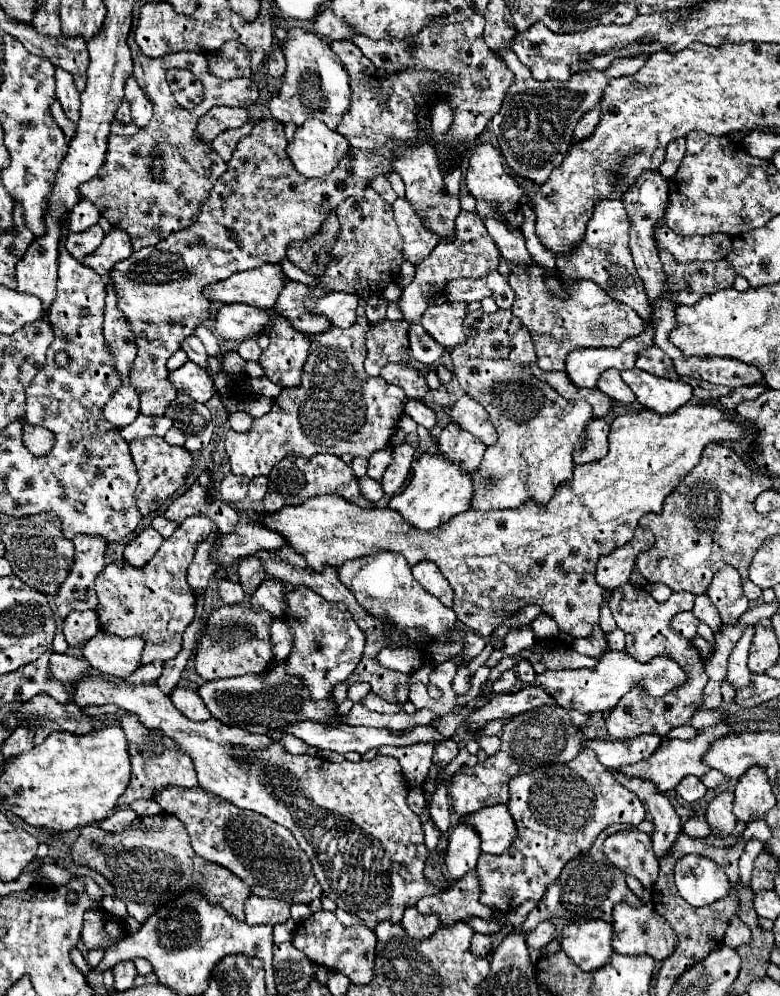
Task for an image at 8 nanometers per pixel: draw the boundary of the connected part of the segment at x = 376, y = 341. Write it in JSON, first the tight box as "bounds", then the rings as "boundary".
{"bounds":[366,320,410,376],"boundary":[[[382,320],[370,326],[366,334],[366,372],[370,376],[378,376],[380,370],[388,362],[396,364],[408,364],[410,360],[410,346],[406,338],[406,328],[410,324],[406,320],[390,322]]]}

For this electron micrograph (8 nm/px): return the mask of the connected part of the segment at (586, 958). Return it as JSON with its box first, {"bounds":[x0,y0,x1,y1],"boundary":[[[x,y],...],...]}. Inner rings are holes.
{"bounds":[560,920,612,972],"boundary":[[[604,920],[572,922],[562,930],[560,950],[584,972],[598,970],[612,956],[612,924]]]}

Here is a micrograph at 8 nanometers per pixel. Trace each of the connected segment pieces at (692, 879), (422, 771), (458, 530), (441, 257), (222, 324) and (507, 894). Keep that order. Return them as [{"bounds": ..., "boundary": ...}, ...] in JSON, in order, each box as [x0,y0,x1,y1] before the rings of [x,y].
[{"bounds":[676,854,730,906],"boundary":[[[688,854],[676,864],[676,888],[692,906],[708,906],[730,894],[730,882],[724,870],[698,854]]]},{"bounds":[378,742,434,788],"boundary":[[[426,742],[403,747],[381,746],[378,753],[385,756],[394,756],[404,770],[404,778],[406,778],[408,786],[414,788],[414,786],[422,786],[422,782],[428,776],[428,770],[432,766],[434,746],[426,744]]]},{"bounds":[246,404,742,638],"boundary":[[[684,404],[682,408],[666,416],[660,416],[652,410],[624,414],[612,422],[608,454],[594,464],[576,466],[572,480],[568,480],[544,508],[538,508],[530,500],[516,510],[478,512],[470,508],[430,532],[408,526],[402,516],[390,508],[360,508],[340,498],[338,494],[314,496],[304,504],[288,506],[276,510],[274,514],[248,508],[246,516],[250,522],[258,522],[282,534],[286,542],[306,558],[308,566],[314,572],[322,572],[324,566],[340,568],[348,560],[382,550],[402,554],[410,566],[422,560],[436,562],[454,590],[452,610],[456,612],[458,622],[466,624],[484,638],[488,638],[504,622],[504,618],[510,618],[512,614],[524,610],[528,604],[540,606],[560,626],[562,632],[570,634],[572,638],[584,638],[594,628],[598,628],[598,610],[606,596],[606,590],[602,590],[602,586],[598,586],[594,578],[598,556],[606,556],[618,546],[630,542],[638,520],[644,514],[658,514],[662,510],[664,498],[700,462],[706,444],[738,438],[742,438],[742,428],[736,422],[730,422],[730,416],[718,406]]]},{"bounds":[400,212,500,320],"boundary":[[[460,212],[456,218],[456,238],[452,242],[440,242],[432,254],[422,260],[422,264],[416,270],[414,280],[402,290],[400,296],[400,308],[406,320],[416,320],[422,316],[422,312],[426,310],[424,306],[428,304],[428,298],[438,294],[442,290],[442,286],[448,280],[454,278],[482,278],[490,272],[494,272],[498,268],[500,262],[500,252],[494,246],[494,240],[488,236],[486,228],[482,226],[480,218],[476,212]]]},{"bounds":[214,304,270,340],"boundary":[[[224,304],[214,320],[214,332],[224,340],[256,336],[270,326],[270,314],[250,304]]]},{"bounds":[476,748,646,914],"boundary":[[[588,748],[566,764],[542,766],[532,774],[512,778],[506,806],[518,834],[506,854],[482,854],[476,866],[482,890],[480,902],[492,912],[502,914],[508,914],[526,900],[538,902],[546,888],[560,876],[564,864],[576,854],[586,852],[604,828],[616,822],[636,826],[646,816],[640,798],[624,788]]]}]

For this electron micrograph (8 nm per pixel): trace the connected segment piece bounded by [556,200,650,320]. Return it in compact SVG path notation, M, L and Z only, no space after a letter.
M600 200L594 208L594 216L586 226L586 234L582 242L578 242L578 248L570 250L570 254L556 256L556 268L564 280L588 278L596 282L600 288L608 292L610 298L630 306L642 320L648 320L650 306L644 284L632 262L632 254L628 248L628 230L630 230L630 220L622 200Z

